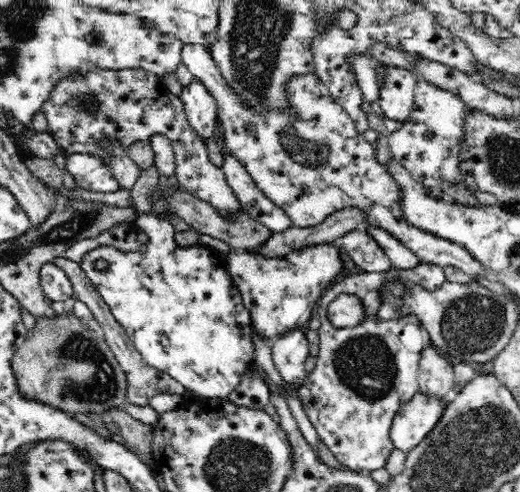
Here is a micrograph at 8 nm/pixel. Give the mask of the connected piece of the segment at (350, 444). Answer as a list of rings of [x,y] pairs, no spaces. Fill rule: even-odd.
[[[420,263],[414,268],[400,269],[392,266],[385,272],[363,272],[362,274],[353,274],[346,276],[337,284],[332,284],[323,296],[317,301],[317,307],[314,314],[319,317],[321,326],[317,329],[319,333],[319,352],[314,369],[305,377],[302,385],[297,389],[302,407],[313,426],[318,432],[319,439],[332,451],[336,459],[351,470],[374,470],[382,469],[386,465],[391,451],[395,448],[390,439],[390,427],[398,409],[404,406],[404,403],[410,401],[415,393],[419,392],[419,381],[417,380],[417,371],[419,370],[419,359],[422,351],[430,347],[430,336],[426,326],[420,322],[418,313],[408,310],[405,316],[398,316],[390,320],[382,320],[378,313],[381,307],[382,291],[385,286],[402,282],[402,285],[415,283],[424,289],[436,289],[445,281],[446,276],[443,273],[443,267],[433,265],[432,263]],[[342,292],[356,294],[367,309],[364,323],[350,328],[337,328],[328,320],[327,306],[334,301]]]

